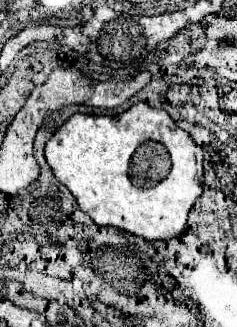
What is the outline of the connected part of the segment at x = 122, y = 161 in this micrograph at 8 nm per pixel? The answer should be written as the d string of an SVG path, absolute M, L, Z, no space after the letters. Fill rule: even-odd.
M136 103L120 115L72 115L46 143L46 161L56 179L70 189L78 207L96 223L124 229L148 241L168 241L182 233L188 211L202 195L204 151L176 127L164 109Z

